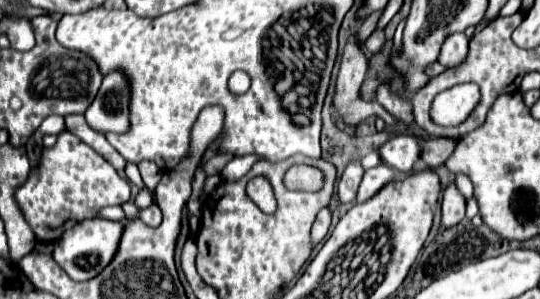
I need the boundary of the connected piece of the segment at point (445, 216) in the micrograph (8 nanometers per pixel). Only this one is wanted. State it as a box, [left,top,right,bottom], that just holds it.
[441,184,465,230]

